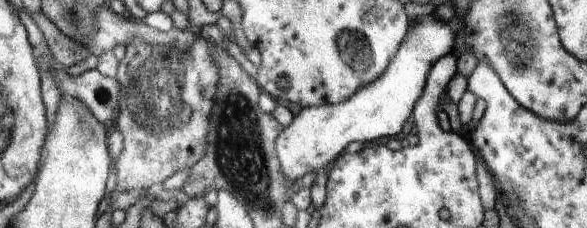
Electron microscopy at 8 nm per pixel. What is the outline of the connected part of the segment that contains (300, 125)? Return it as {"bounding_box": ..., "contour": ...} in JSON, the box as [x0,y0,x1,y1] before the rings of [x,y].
{"bounding_box":[277,16,456,209],"contour":[[[429,16],[426,20],[415,22],[415,27],[411,30],[411,34],[407,37],[403,46],[400,46],[398,54],[390,62],[390,66],[377,81],[371,85],[367,85],[358,90],[353,97],[337,105],[325,105],[322,107],[305,107],[298,116],[294,116],[293,122],[285,127],[280,136],[277,138],[277,153],[281,160],[283,176],[291,182],[291,184],[299,183],[305,174],[309,172],[317,172],[315,184],[311,186],[312,204],[318,209],[326,201],[326,177],[325,168],[333,163],[345,148],[351,142],[370,142],[383,138],[388,139],[390,136],[401,133],[403,124],[411,118],[414,112],[414,104],[418,98],[425,95],[426,78],[430,74],[431,67],[439,58],[445,57],[446,54],[454,51],[456,44],[456,36],[452,27],[452,23],[444,24],[439,20],[435,20],[435,16]]]}

